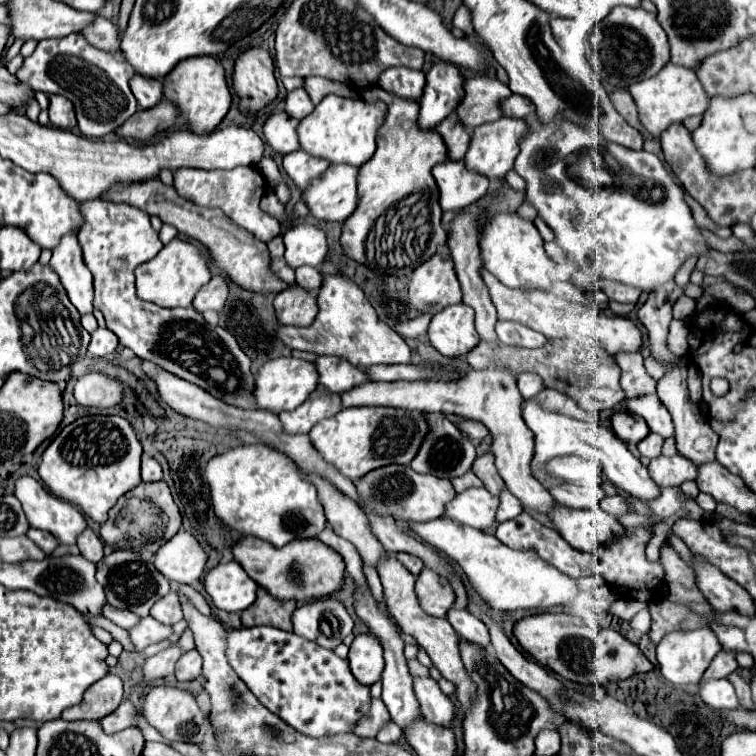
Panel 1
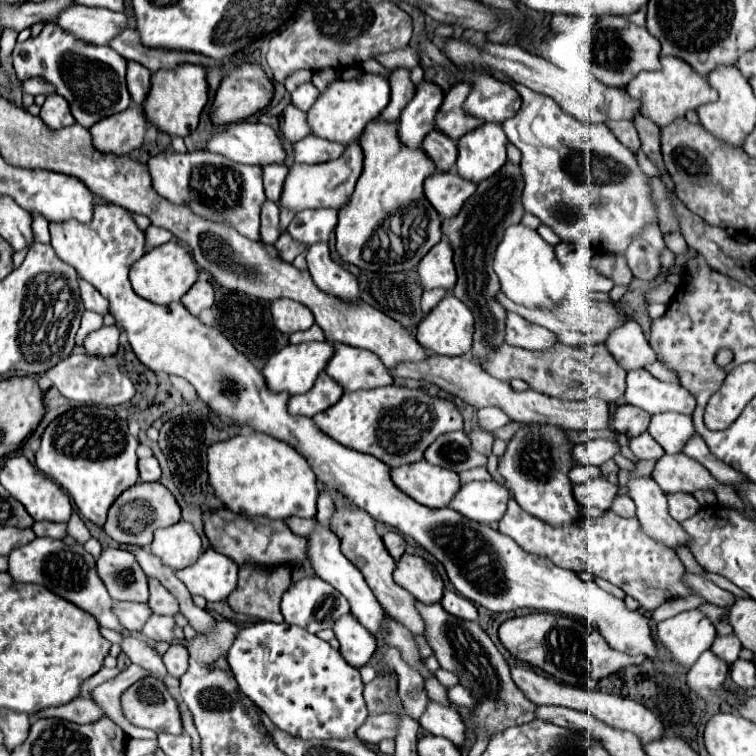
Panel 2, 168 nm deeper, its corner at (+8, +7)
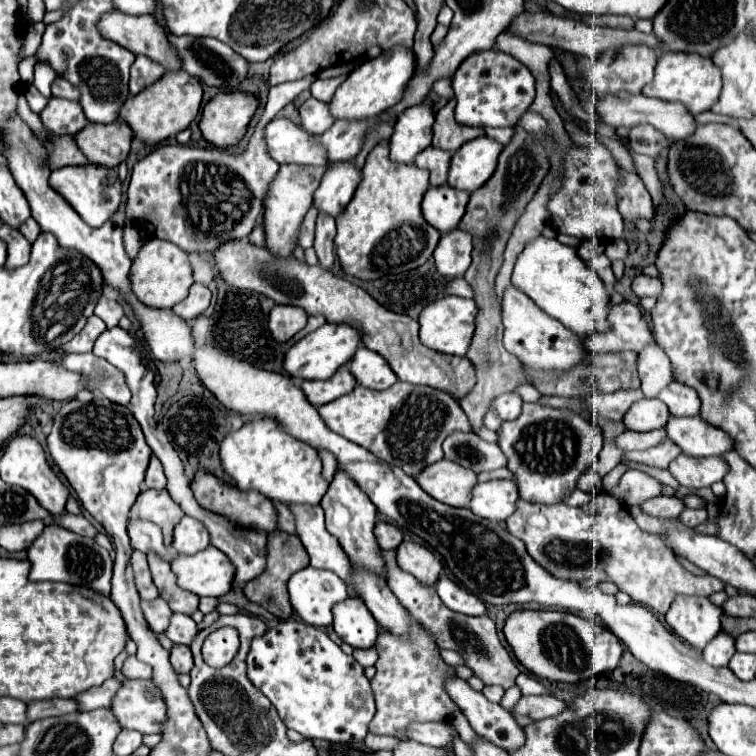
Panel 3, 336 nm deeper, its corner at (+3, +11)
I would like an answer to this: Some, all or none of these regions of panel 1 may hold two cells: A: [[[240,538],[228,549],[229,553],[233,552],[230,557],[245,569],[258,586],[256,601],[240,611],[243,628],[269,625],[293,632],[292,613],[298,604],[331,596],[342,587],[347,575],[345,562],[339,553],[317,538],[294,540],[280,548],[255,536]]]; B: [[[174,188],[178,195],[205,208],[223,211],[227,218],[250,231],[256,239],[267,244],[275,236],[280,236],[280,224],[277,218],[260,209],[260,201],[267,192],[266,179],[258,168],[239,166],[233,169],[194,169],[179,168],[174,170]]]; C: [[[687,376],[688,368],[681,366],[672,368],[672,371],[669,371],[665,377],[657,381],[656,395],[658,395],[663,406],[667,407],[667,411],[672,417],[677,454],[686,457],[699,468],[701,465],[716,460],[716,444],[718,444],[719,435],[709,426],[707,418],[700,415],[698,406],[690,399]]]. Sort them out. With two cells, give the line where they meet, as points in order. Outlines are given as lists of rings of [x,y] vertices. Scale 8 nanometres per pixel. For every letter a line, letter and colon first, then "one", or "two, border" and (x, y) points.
A: two, border (258, 586), (262, 586), (277, 598), (293, 599), (298, 603)
B: one
C: one

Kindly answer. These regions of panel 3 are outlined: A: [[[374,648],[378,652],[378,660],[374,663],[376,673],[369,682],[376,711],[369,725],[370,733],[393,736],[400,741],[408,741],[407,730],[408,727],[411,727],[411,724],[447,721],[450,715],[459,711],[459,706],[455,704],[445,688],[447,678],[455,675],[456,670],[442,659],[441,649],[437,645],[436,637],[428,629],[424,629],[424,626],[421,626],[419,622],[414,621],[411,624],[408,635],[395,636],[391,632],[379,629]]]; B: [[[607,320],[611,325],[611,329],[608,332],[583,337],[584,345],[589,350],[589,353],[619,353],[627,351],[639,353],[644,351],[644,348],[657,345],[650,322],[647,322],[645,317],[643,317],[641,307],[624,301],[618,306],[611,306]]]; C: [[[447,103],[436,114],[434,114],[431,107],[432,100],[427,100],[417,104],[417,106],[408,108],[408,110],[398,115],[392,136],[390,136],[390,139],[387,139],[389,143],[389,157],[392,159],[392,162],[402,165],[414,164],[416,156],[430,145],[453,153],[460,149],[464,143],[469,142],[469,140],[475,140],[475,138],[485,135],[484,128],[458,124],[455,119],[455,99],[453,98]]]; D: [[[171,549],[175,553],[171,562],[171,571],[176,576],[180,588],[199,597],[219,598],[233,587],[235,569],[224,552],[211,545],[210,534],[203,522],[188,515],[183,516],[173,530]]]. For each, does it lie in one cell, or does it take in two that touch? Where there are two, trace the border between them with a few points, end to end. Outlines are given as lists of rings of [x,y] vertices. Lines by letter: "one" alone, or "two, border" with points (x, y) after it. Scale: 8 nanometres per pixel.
A: one
B: one
C: two, border (435, 114), (431, 125), (431, 144)
D: two, border (210, 545), (196, 553), (175, 553)

